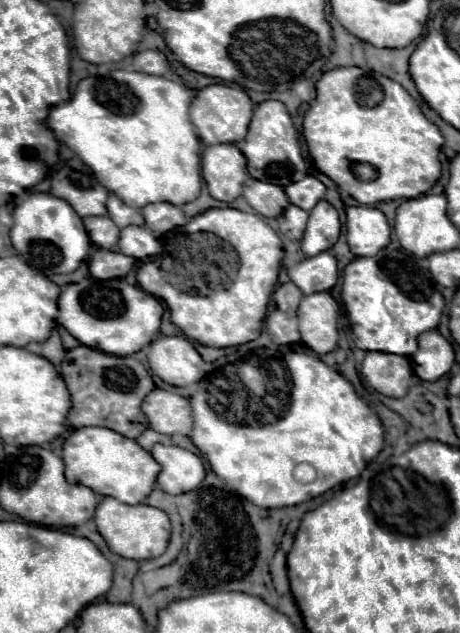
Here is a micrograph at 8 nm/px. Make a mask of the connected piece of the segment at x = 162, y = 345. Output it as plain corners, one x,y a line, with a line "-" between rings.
158,335
148,349
150,369
176,387
186,387
204,377
202,357
186,337

